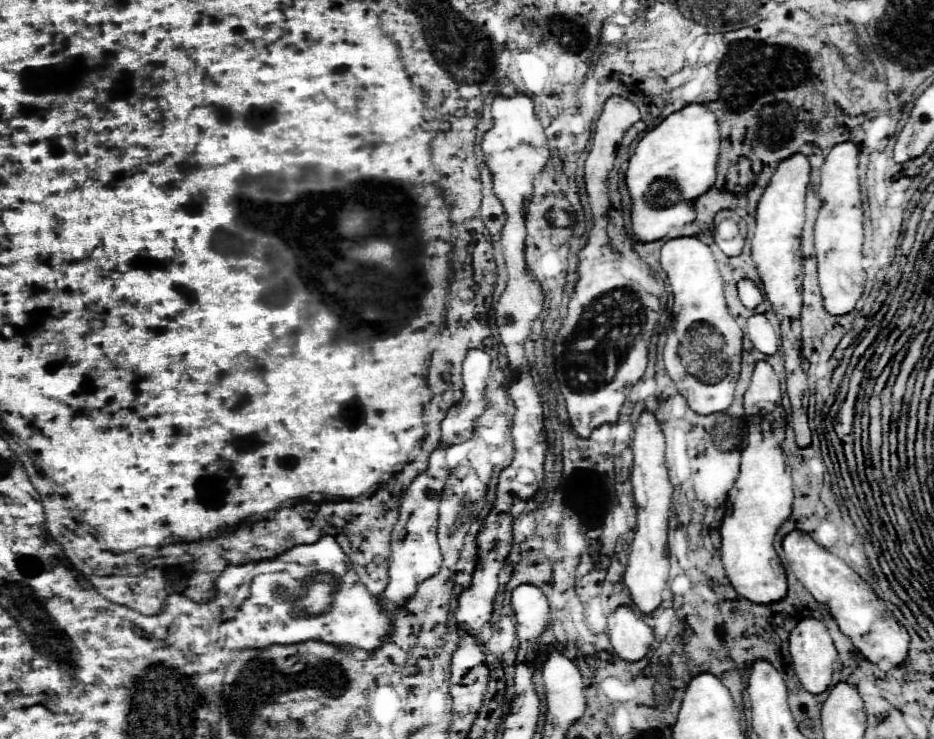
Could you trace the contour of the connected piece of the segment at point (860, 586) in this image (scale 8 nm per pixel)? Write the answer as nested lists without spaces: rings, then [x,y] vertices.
[[[790,531],[782,539],[784,555],[794,571],[796,579],[812,593],[812,597],[824,605],[828,605],[832,617],[836,619],[840,631],[852,639],[856,649],[872,663],[880,659],[888,659],[892,665],[900,665],[906,659],[910,637],[906,629],[894,619],[894,615],[886,609],[884,601],[878,599],[874,589],[840,557],[830,553],[828,549],[814,543],[814,539],[804,531]]]

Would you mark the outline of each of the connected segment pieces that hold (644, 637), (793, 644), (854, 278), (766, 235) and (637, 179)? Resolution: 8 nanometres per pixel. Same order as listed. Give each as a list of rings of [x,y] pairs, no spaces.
[[[618,607],[608,617],[608,635],[614,647],[614,653],[624,661],[642,659],[650,645],[654,643],[652,629],[632,607]]]
[[[806,617],[802,621],[796,623],[796,627],[790,631],[790,655],[792,655],[792,663],[794,663],[794,671],[800,679],[800,683],[804,685],[806,691],[810,693],[822,693],[828,689],[830,681],[832,681],[832,673],[834,673],[834,661],[838,659],[836,647],[830,639],[830,633],[826,629],[826,625],[814,617]]]
[[[850,141],[830,149],[822,167],[822,183],[818,187],[822,207],[816,219],[817,274],[824,297],[824,307],[832,315],[846,315],[854,309],[864,293],[866,271],[862,267],[862,195],[858,183],[858,147]]]
[[[794,153],[788,159],[780,161],[760,203],[758,203],[758,215],[756,215],[756,231],[752,237],[752,259],[758,267],[758,275],[764,283],[764,291],[766,295],[772,295],[770,303],[772,309],[776,311],[776,315],[780,317],[780,321],[790,321],[792,325],[784,325],[786,327],[794,327],[794,323],[798,325],[800,319],[800,309],[802,309],[802,275],[804,275],[804,267],[802,267],[802,253],[800,253],[800,235],[802,235],[802,225],[804,225],[804,199],[806,199],[806,185],[810,179],[810,161],[806,155],[802,153]]]
[[[690,103],[670,113],[640,139],[626,171],[626,185],[632,195],[632,235],[636,241],[664,239],[672,227],[684,227],[694,221],[692,203],[714,185],[718,155],[718,119],[700,103]]]

